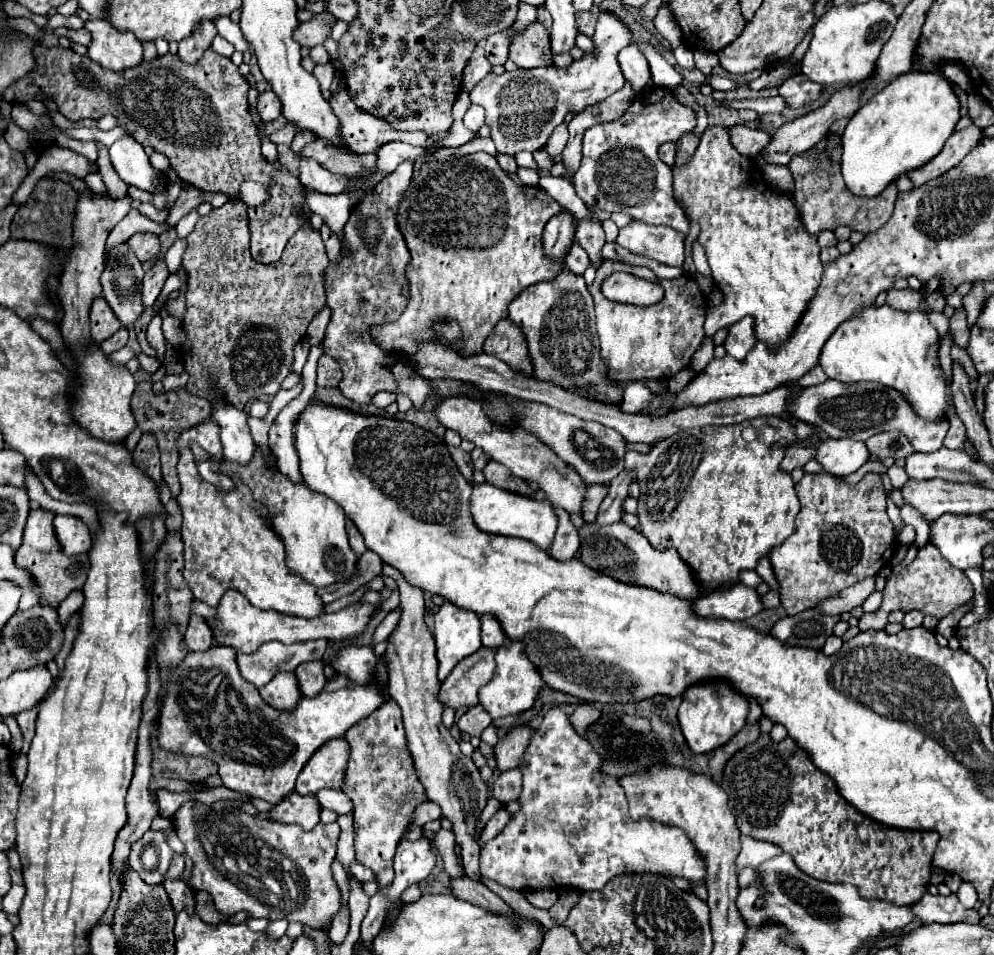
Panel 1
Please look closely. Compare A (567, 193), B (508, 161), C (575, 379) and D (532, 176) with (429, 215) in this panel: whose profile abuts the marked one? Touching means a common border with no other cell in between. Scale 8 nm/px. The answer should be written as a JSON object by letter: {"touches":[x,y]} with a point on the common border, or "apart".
{"A":{"touches":[550,195]},"B":{"touches":[501,167]},"C":{"touches":[528,287]},"D":{"touches":[527,185]}}

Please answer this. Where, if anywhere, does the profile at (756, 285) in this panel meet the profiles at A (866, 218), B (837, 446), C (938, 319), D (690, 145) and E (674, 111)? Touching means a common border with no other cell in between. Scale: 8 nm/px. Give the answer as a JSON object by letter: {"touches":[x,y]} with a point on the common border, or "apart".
{"A":{"touches":[800,219]},"B":"apart","C":"apart","D":{"touches":[691,154]},"E":{"touches":[674,197]}}

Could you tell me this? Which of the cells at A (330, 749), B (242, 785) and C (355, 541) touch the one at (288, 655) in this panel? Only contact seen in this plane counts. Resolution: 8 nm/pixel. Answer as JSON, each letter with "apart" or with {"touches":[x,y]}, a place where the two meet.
{"A":"apart","B":{"touches":[241,673]},"C":"apart"}

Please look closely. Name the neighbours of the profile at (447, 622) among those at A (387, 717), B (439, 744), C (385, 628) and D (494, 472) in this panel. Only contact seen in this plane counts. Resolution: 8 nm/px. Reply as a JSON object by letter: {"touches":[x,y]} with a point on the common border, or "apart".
{"A":"apart","B":{"touches":[436,656]},"C":"apart","D":"apart"}

